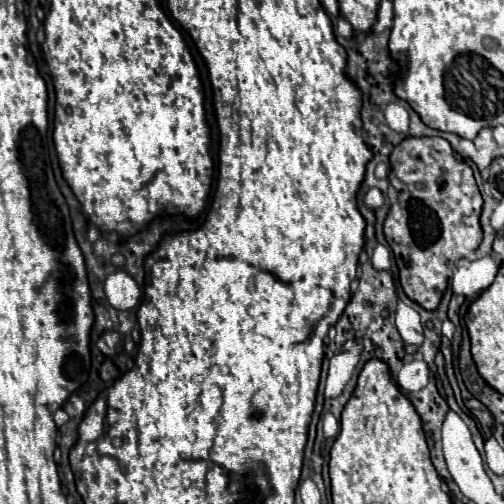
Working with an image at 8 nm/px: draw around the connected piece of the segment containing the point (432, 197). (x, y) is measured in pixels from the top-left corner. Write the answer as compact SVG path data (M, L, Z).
M405 137L391 153L389 181L399 197L385 217L383 231L395 253L401 287L409 299L433 311L447 289L455 263L483 241L479 223L483 199L473 169L443 137Z

